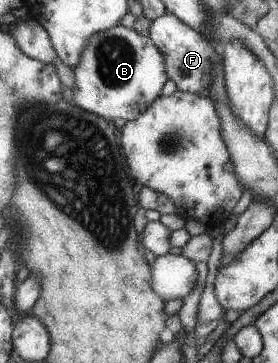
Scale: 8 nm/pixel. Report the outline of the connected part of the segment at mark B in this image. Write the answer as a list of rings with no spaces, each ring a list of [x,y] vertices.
[[[114,25],[95,32],[87,38],[79,54],[78,64],[72,69],[74,84],[70,87],[74,105],[84,112],[114,121],[116,118],[131,121],[140,116],[149,104],[160,96],[163,84],[168,80],[161,54],[155,49],[147,35],[141,35],[121,25]]]

